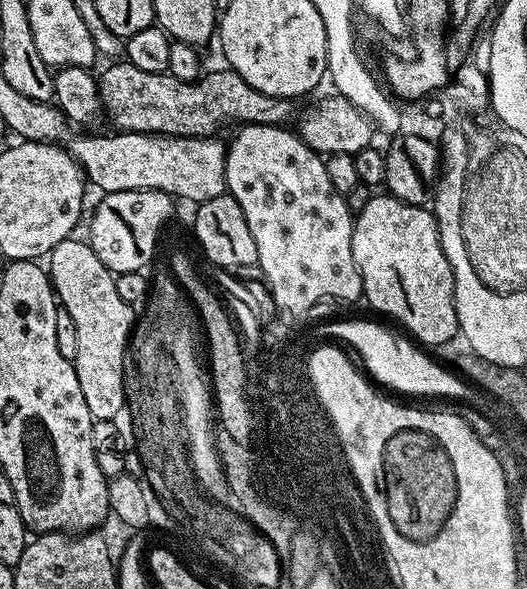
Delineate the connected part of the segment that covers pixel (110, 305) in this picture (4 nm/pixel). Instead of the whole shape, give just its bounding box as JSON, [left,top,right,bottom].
[48,239,136,422]

